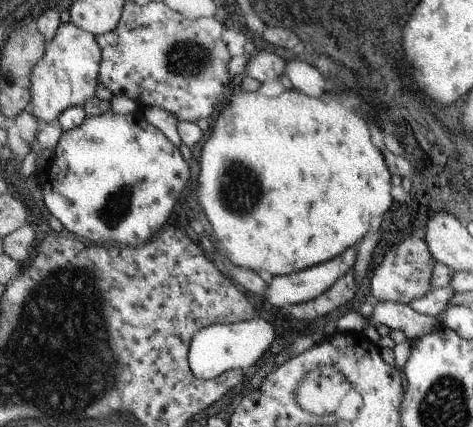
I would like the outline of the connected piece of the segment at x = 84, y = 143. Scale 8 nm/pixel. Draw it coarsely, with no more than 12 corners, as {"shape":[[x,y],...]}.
{"shape":[[114,109],[67,131],[44,200],[90,243],[146,245],[190,179]]}

